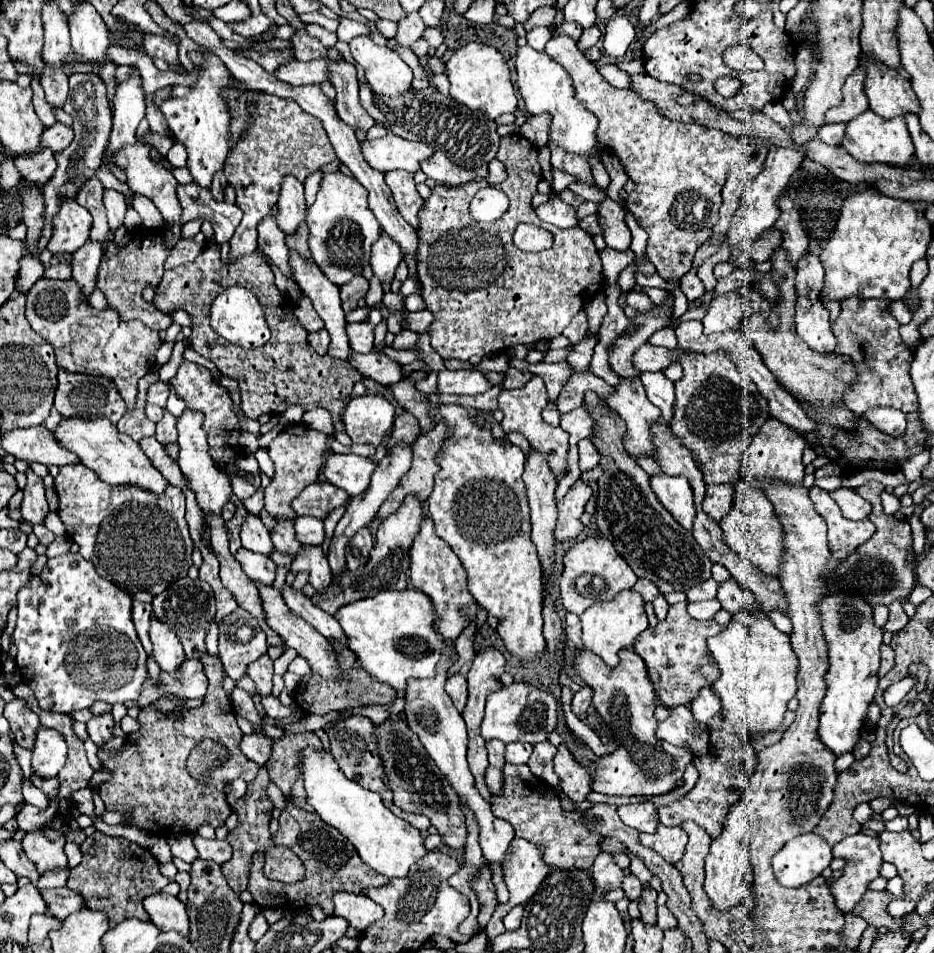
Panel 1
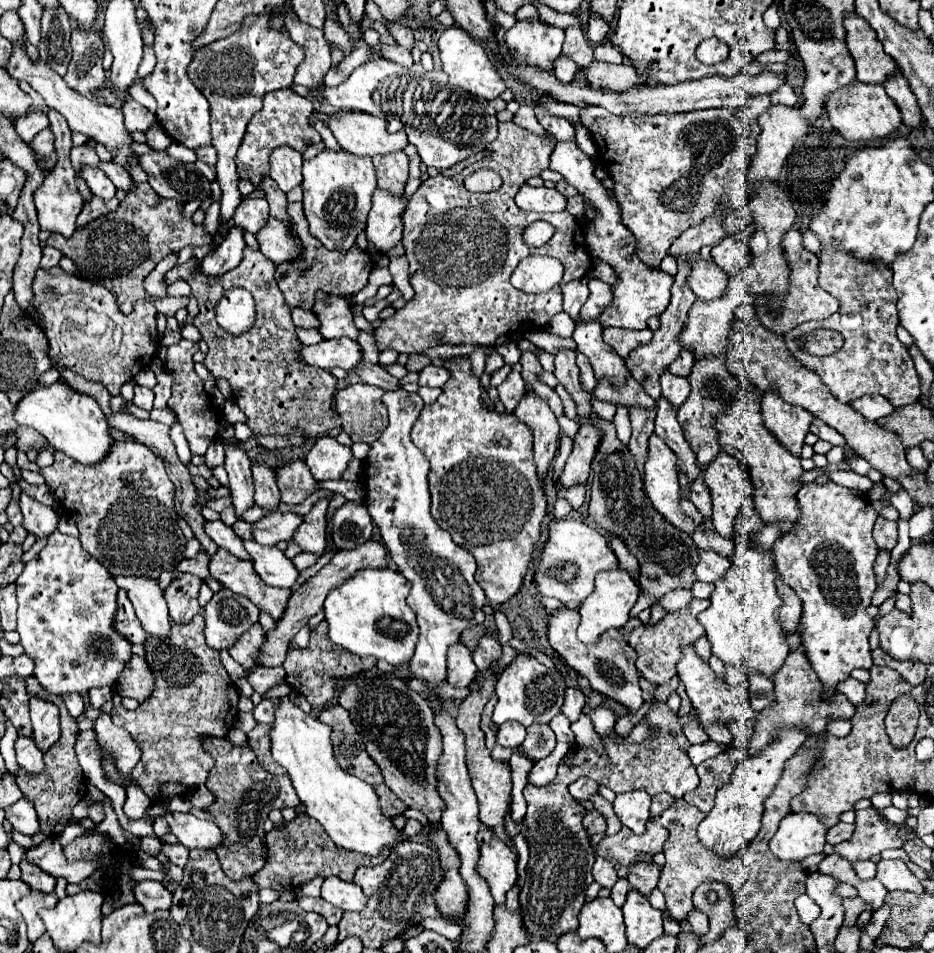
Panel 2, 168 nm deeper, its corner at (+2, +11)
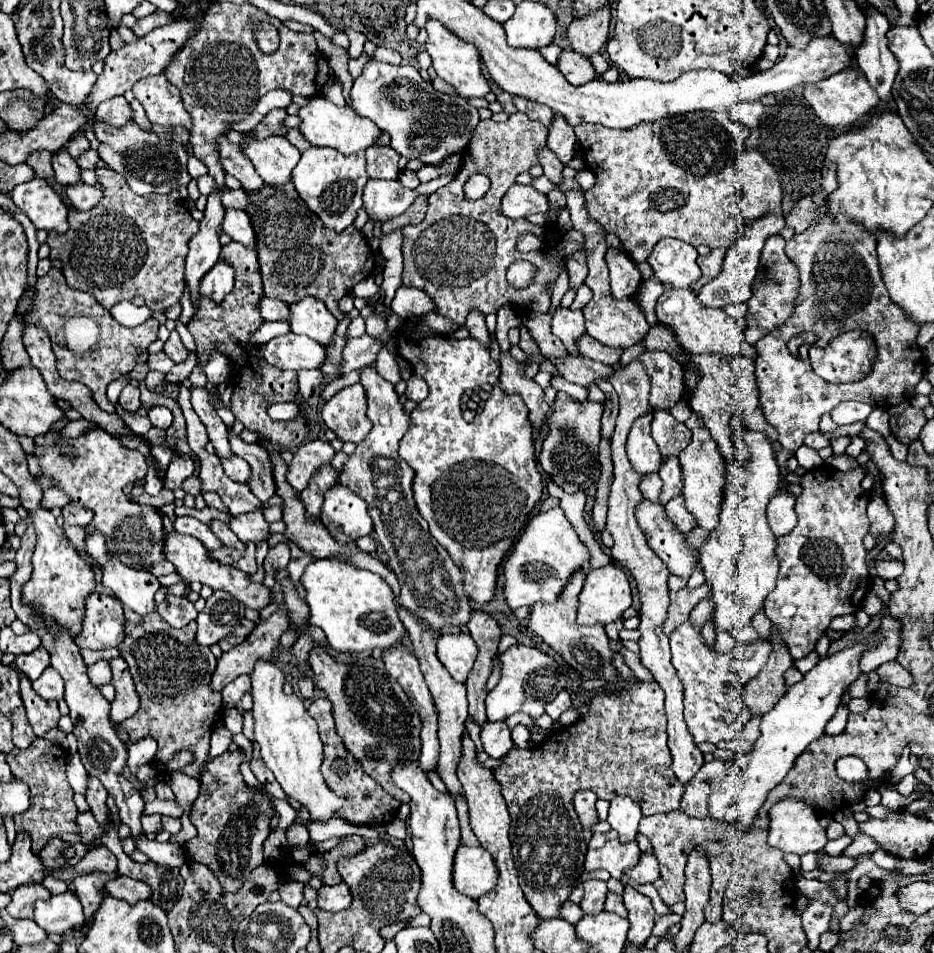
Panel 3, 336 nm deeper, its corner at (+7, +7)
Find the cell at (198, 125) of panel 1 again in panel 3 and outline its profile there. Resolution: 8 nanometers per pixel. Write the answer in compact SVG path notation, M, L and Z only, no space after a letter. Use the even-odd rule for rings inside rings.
M165 74L147 76L133 86L135 98L143 104L149 122L161 126L191 128L191 116L185 112L179 90L167 80Z

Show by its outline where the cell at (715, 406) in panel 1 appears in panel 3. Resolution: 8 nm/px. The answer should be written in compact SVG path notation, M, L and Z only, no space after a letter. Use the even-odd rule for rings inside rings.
M765 214L753 222L743 222L739 226L739 240L725 252L723 258L723 270L721 274L711 280L709 284L703 286L703 290L697 294L703 306L711 306L711 308L723 308L731 302L747 302L751 298L751 284L755 280L757 274L757 266L759 266L759 256L761 256L761 248L765 244L765 240L773 234L779 234L779 230L785 226L785 218L777 216L777 214Z

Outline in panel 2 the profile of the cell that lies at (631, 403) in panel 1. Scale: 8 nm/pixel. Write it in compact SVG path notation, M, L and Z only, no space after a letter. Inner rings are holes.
M576 320L576 330L572 338L578 344L578 350L590 358L598 382L608 380L614 388L626 386L630 370L626 362L612 350L612 346L602 340L600 322L584 324L582 320Z

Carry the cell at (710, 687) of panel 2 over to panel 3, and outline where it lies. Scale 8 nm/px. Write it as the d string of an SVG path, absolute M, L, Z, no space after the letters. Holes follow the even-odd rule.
M691 620L683 622L671 636L671 654L673 666L677 670L679 680L683 682L685 694L685 724L693 736L695 744L711 742L717 744L721 740L737 738L739 730L751 720L751 712L743 702L745 684L755 678L765 662L769 660L773 648L767 640L737 640L735 648L727 654L715 652L713 646L705 644L701 628L693 626Z

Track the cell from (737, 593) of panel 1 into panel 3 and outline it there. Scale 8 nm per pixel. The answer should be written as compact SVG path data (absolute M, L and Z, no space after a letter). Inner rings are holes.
M641 500L635 510L635 518L639 528L645 532L647 542L665 562L671 574L681 578L689 578L699 562L699 552L685 544L685 536L679 536L675 528L671 528L671 520L663 512L659 502Z

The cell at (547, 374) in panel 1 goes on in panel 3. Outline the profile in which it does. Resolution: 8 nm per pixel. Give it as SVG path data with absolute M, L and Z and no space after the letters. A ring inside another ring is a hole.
M471 310L469 316L467 316L467 320L465 320L465 326L469 328L471 338L477 338L481 344L487 344L487 346L491 344L489 334L487 334L487 326L485 326L485 316L483 316L483 312Z

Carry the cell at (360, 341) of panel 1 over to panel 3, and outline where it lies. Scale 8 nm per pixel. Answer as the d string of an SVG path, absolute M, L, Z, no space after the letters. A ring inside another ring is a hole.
M303 298L301 302L289 304L289 326L293 334L305 334L319 344L327 344L335 336L337 320L335 316L325 308L321 300L315 298Z

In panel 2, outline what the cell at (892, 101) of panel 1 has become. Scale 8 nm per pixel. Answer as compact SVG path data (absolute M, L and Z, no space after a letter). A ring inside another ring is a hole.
M850 14L846 24L846 44L856 62L858 80L866 84L884 84L888 78L898 74L898 66L892 56L884 54L876 32L858 14Z

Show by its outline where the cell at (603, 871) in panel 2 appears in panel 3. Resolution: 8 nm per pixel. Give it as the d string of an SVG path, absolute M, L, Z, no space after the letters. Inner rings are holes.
M587 880L583 884L585 894L583 900L579 902L583 914L599 914L603 912L603 904L605 904L605 896L607 896L607 886L603 880Z

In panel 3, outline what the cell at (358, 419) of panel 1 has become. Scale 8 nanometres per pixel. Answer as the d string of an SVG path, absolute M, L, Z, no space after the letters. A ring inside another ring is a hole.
M361 384L339 390L325 402L321 416L327 428L331 428L343 442L351 440L359 444L371 430L371 422L365 416L365 392Z

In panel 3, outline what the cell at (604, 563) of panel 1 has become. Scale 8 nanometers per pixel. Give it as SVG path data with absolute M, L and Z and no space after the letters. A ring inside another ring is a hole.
M553 508L549 512L537 512L529 518L521 538L511 548L511 554L503 560L503 594L509 608L515 610L519 606L555 600L575 568L589 570L589 552L577 538L563 510Z

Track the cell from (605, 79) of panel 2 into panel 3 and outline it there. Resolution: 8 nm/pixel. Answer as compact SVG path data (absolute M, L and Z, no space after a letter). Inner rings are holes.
M565 48L561 54L559 54L559 60L557 60L557 68L559 72L575 86L579 84L585 84L589 80L595 80L597 74L595 74L595 68L589 60L583 60L583 56L579 56L577 52Z

